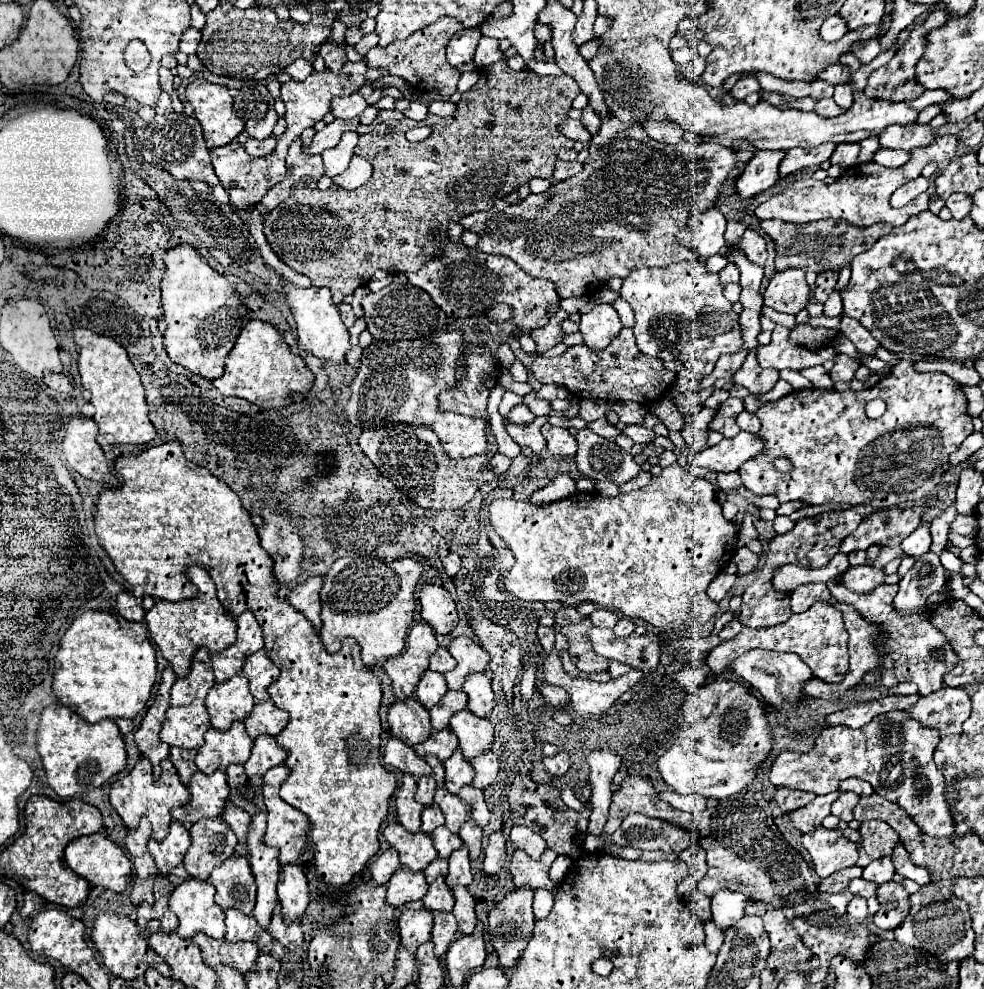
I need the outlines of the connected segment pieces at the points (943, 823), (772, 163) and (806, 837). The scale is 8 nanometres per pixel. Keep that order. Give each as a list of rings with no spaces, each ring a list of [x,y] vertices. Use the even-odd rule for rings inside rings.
[[[899,712],[899,716],[895,716],[895,736],[893,718],[877,716],[859,730],[851,730],[847,726],[825,728],[821,734],[817,734],[815,746],[805,754],[789,750],[777,754],[769,780],[773,786],[789,786],[813,794],[835,792],[839,782],[851,776],[867,780],[877,794],[899,804],[923,834],[941,838],[955,832],[955,824],[943,794],[945,778],[933,762],[937,744],[939,734],[911,720],[909,712]]]
[[[757,150],[755,156],[747,162],[745,172],[737,178],[737,192],[741,198],[751,198],[779,180],[779,164],[785,156],[785,150]]]
[[[823,826],[803,834],[803,846],[809,850],[819,878],[825,878],[841,868],[853,866],[859,858],[855,842]]]

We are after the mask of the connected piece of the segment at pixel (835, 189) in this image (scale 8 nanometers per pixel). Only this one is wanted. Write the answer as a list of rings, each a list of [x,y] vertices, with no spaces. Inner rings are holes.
[[[945,134],[945,136],[937,136],[929,146],[921,146],[921,148],[913,148],[911,150],[911,160],[899,168],[885,168],[879,166],[875,162],[863,162],[863,164],[855,164],[851,168],[847,168],[847,172],[837,178],[831,186],[813,178],[805,178],[805,180],[797,180],[791,186],[787,186],[783,192],[771,196],[769,200],[765,200],[763,204],[757,206],[755,216],[759,220],[771,220],[771,218],[779,218],[783,222],[791,222],[791,224],[807,224],[807,222],[817,222],[817,220],[847,220],[849,224],[855,226],[873,226],[873,224],[889,224],[893,228],[901,226],[903,222],[907,222],[909,216],[915,216],[923,210],[927,210],[927,202],[929,202],[929,194],[919,194],[913,202],[909,202],[907,206],[895,210],[889,204],[891,194],[907,184],[909,180],[915,180],[917,176],[921,176],[921,170],[929,164],[929,162],[945,162],[957,156],[957,136]]]

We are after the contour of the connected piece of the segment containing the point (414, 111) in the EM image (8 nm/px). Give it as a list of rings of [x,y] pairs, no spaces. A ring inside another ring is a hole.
[[[419,100],[411,102],[411,108],[405,112],[405,116],[411,118],[411,120],[421,122],[421,120],[427,116],[427,104],[423,104],[423,102],[419,102]]]

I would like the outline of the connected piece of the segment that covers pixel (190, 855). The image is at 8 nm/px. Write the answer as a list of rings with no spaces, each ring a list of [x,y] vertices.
[[[221,816],[213,820],[199,820],[189,832],[191,846],[183,858],[183,866],[191,876],[207,880],[211,870],[233,854],[237,836],[231,832],[229,824],[221,820]]]

